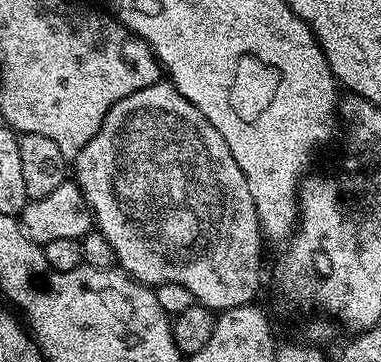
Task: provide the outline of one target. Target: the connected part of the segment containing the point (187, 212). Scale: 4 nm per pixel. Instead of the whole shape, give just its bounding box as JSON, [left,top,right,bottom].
[72,82,264,313]

